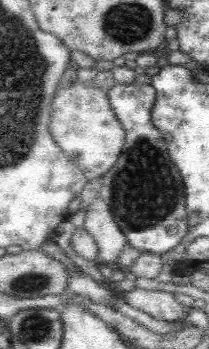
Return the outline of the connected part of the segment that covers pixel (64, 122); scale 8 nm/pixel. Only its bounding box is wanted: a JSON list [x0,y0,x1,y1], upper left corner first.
[50,81,126,182]

